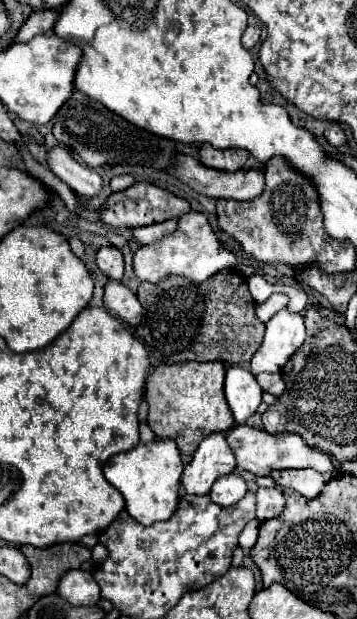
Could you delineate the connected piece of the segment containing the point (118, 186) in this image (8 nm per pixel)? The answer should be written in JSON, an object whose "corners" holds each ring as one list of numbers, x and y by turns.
{"corners":[[121,174,121,176,115,176,115,178,111,180,111,190,113,190,113,192,119,192,119,190,129,188,129,186,133,186,133,184,135,184,135,178,133,178,131,174]]}

